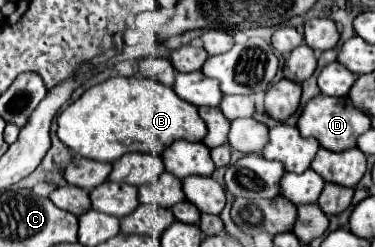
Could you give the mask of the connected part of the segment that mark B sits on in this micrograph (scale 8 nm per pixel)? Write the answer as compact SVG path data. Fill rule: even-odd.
M114 76L100 84L88 88L76 102L64 108L58 116L58 138L80 156L100 162L114 162L126 152L152 152L162 154L174 140L190 140L200 142L206 136L206 124L198 116L198 108L178 98L170 86L164 86L156 80L144 76Z

